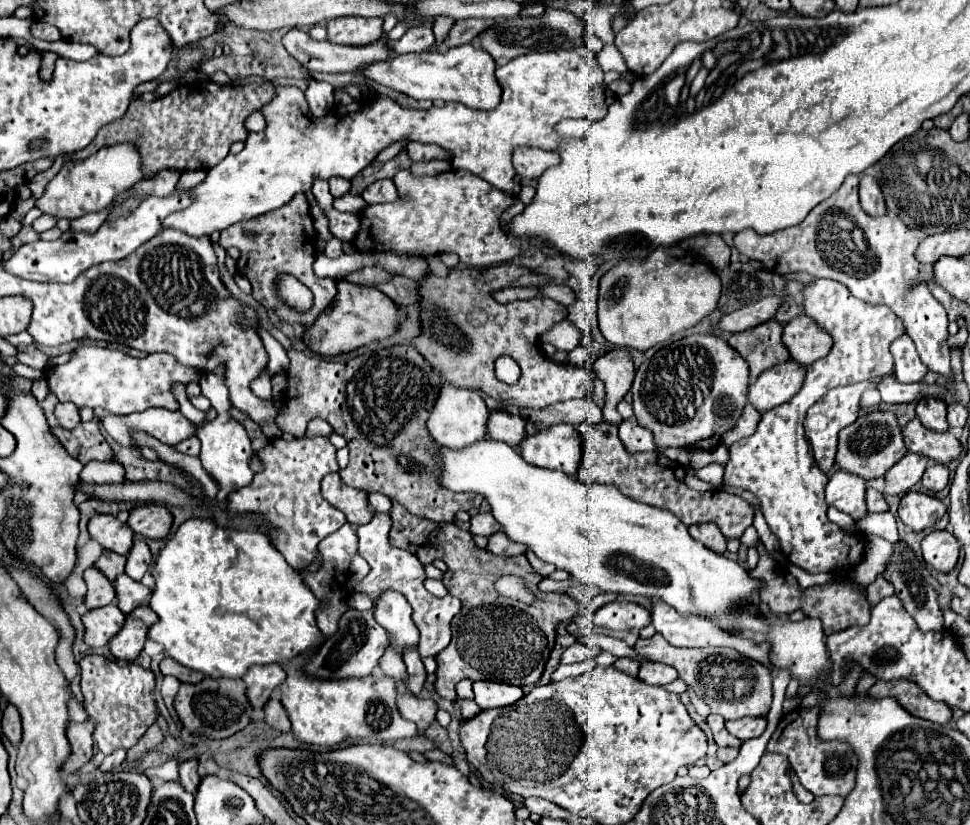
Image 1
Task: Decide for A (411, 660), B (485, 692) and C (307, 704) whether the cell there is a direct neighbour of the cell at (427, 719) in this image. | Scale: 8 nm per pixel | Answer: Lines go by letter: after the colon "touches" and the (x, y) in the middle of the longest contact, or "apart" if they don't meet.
A: touches (409, 690)
B: apart
C: touches (400, 714)

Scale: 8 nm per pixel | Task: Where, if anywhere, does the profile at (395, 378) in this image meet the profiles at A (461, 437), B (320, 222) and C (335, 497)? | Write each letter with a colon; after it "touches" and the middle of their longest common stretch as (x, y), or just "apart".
A: touches (429, 417)
B: apart
C: touches (351, 486)

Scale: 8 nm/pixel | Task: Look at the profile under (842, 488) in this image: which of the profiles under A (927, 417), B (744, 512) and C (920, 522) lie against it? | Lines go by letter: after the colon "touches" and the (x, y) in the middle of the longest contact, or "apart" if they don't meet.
A: apart
B: apart
C: apart

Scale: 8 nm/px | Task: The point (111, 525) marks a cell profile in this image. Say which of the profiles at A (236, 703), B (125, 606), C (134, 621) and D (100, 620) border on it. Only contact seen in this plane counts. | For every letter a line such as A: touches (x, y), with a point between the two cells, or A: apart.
A: apart
B: apart
C: apart
D: apart

